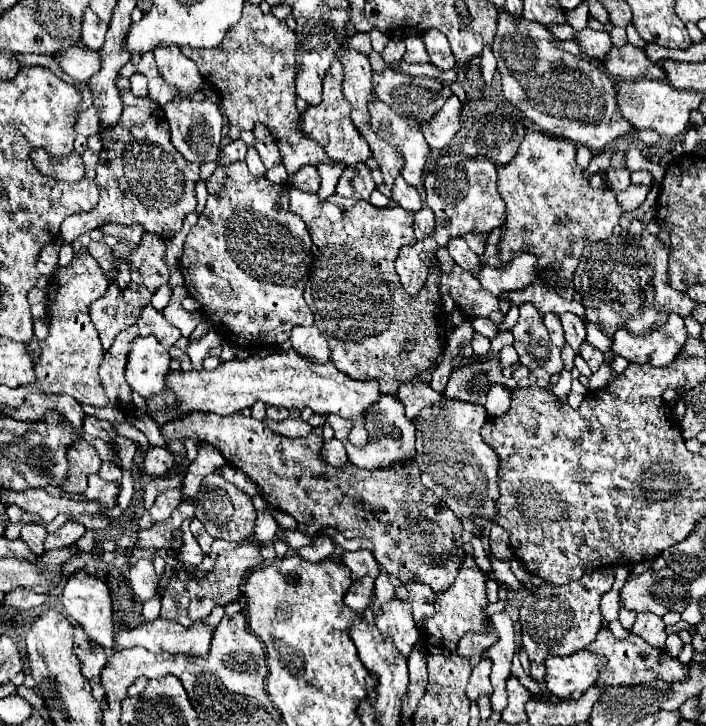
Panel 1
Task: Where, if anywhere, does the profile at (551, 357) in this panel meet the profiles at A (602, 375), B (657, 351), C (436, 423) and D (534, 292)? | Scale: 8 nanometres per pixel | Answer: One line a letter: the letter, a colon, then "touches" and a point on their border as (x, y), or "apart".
A: apart
B: apart
C: apart
D: touches (534, 306)

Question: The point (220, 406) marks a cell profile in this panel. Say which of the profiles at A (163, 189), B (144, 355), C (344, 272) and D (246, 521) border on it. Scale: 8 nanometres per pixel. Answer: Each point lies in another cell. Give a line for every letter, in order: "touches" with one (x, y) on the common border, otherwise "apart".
A: apart
B: touches (163, 387)
C: touches (357, 378)
D: apart

